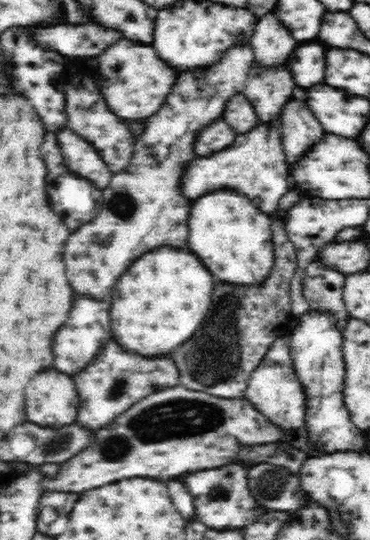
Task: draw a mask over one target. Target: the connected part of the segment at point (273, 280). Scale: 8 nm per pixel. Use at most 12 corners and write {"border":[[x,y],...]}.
{"border":[[272,219],[260,286],[217,284],[171,352],[185,388],[243,397],[290,335],[296,248]]}

